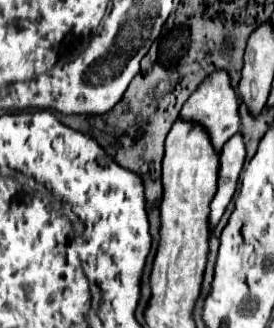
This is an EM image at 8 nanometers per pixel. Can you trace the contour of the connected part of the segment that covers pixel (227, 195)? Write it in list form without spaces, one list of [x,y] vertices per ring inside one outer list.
[[[237,133],[235,137],[231,137],[219,157],[219,179],[217,179],[217,193],[211,199],[211,213],[209,213],[209,223],[211,223],[211,231],[217,227],[219,219],[223,217],[229,201],[233,199],[235,187],[237,187],[237,179],[241,173],[245,161],[245,145],[241,139],[241,133]]]

